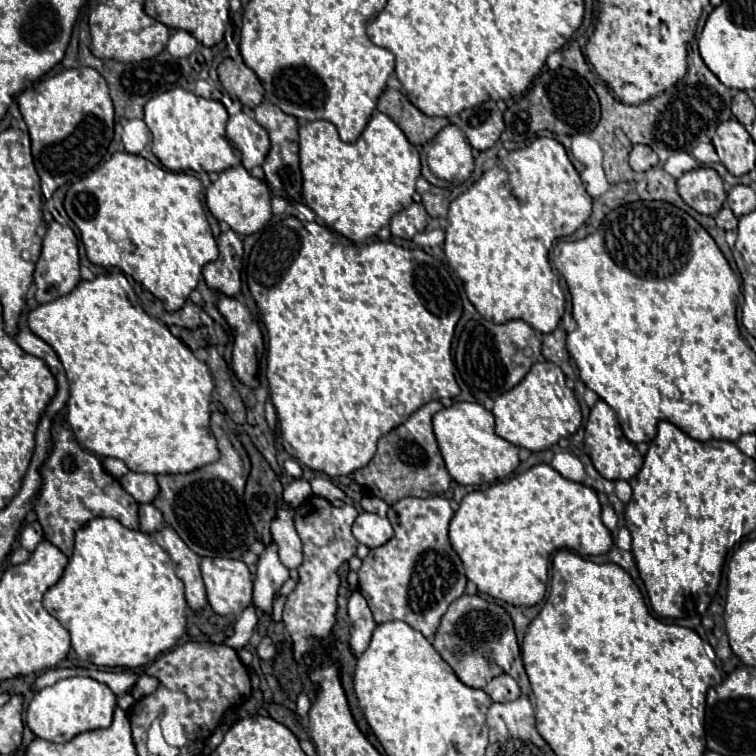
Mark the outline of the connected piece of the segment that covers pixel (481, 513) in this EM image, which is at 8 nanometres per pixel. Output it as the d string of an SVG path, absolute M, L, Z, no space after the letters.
M539 463L507 481L465 495L451 519L449 541L465 565L467 579L473 581L481 593L517 607L533 607L545 597L549 559L557 549L573 549L581 555L603 555L613 547L611 533L601 519L597 493L587 485L565 479L547 463Z

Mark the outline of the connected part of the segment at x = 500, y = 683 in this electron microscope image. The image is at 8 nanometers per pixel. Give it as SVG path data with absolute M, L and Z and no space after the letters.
M499 675L499 677L491 679L491 681L483 687L483 691L485 691L493 701L513 701L513 699L517 699L517 697L521 695L519 685L517 685L515 679L509 677L509 675Z

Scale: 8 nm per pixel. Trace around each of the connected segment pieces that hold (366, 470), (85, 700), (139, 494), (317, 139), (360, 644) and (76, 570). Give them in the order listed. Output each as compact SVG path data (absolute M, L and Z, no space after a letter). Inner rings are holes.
M431 401L417 409L399 429L393 433L381 437L377 445L377 453L371 459L371 463L359 471L355 471L355 479L361 487L375 491L385 503L393 505L395 501L413 495L413 497L429 497L429 495L441 495L449 489L451 485L451 475L447 473L443 465L443 457L439 453L435 435L433 435L433 425L431 417L441 411L443 405L439 401ZM419 469L425 469L425 477L419 477ZM413 471L413 477L411 477Z
M69 677L37 691L27 707L25 721L37 737L51 743L67 743L83 731L109 727L115 707L117 695L105 683L99 683L91 677Z
M129 471L127 475L123 475L119 479L121 487L137 501L137 503L151 503L153 497L157 495L159 487L157 487L157 481L155 481L155 475L149 475L149 473L135 473L135 471Z
M375 111L365 131L355 143L343 143L337 129L329 121L311 121L299 127L299 159L303 173L305 205L331 229L351 241L365 241L379 233L395 213L413 203L417 175L421 175L419 151L407 141L403 131L381 111Z
M353 591L353 595L349 597L347 611L349 611L349 619L351 619L349 645L351 645L353 653L359 657L367 649L367 645L371 641L375 621L373 621L373 615L371 615L369 607L367 607L367 601L361 597L359 591Z
M97 517L75 533L75 549L63 577L43 595L43 607L69 633L75 653L97 667L135 669L169 651L185 633L187 601L183 581L175 575L169 555L141 531L123 527L117 519Z

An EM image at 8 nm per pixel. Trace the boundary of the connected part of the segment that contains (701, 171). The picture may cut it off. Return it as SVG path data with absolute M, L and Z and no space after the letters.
M699 167L683 173L677 179L681 199L703 215L717 215L725 203L723 181L711 167Z

